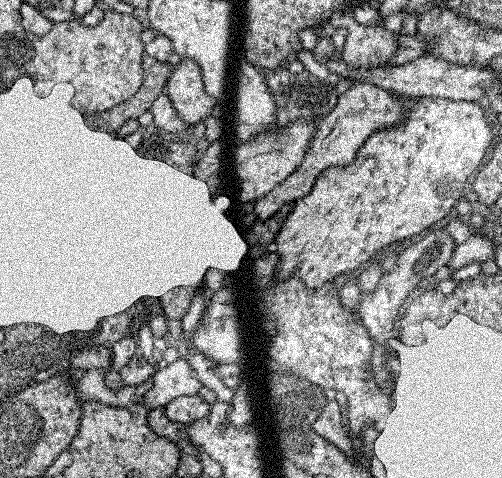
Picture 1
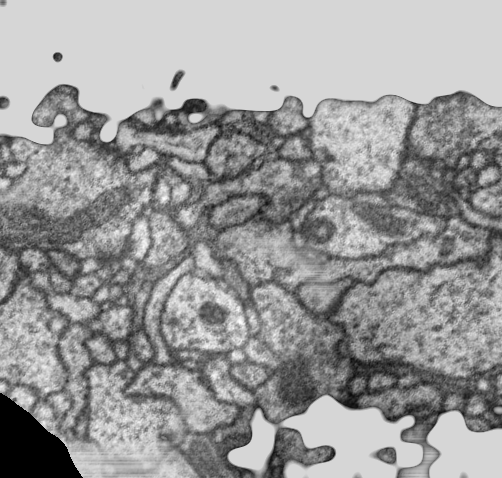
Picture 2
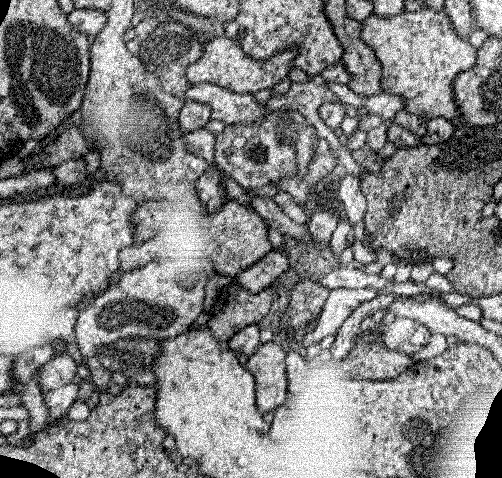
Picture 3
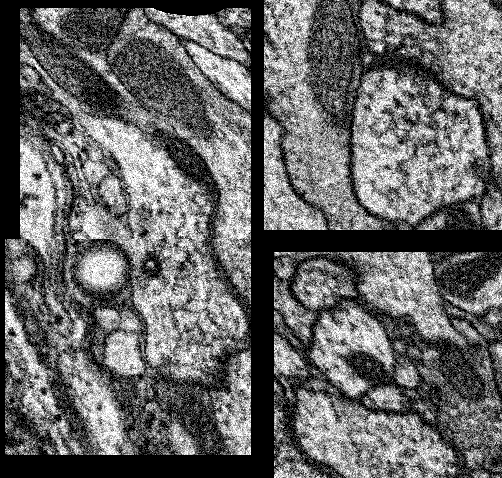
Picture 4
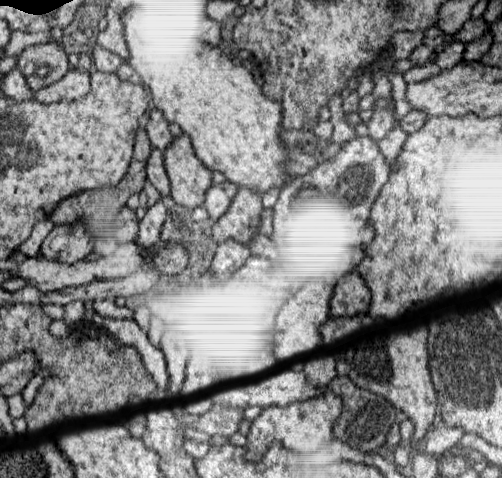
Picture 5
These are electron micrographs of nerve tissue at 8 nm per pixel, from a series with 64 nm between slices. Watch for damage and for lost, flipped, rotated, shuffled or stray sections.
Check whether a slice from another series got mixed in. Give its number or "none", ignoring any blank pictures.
4

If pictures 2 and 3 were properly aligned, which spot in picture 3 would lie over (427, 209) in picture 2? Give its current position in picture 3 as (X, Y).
(103, 340)

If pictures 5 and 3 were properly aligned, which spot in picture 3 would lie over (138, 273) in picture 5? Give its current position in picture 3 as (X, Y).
(342, 290)

